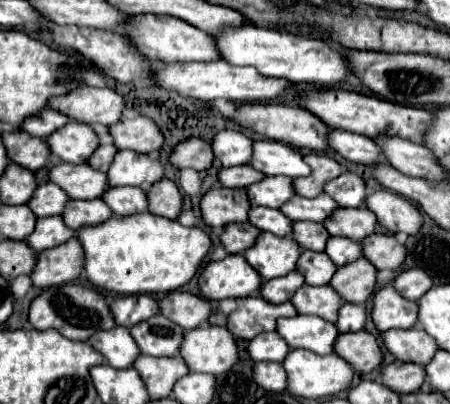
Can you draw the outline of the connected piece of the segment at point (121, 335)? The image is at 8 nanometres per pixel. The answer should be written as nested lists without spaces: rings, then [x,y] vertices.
[[[116,327],[116,329],[104,331],[104,333],[96,333],[96,337],[92,337],[90,345],[96,351],[100,351],[114,369],[132,367],[132,363],[140,355],[136,341],[132,339],[128,329],[124,329],[124,327]]]

